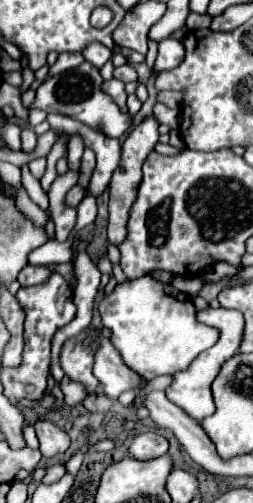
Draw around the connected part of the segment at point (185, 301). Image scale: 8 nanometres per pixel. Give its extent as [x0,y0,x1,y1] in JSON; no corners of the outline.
[99,275,219,381]

